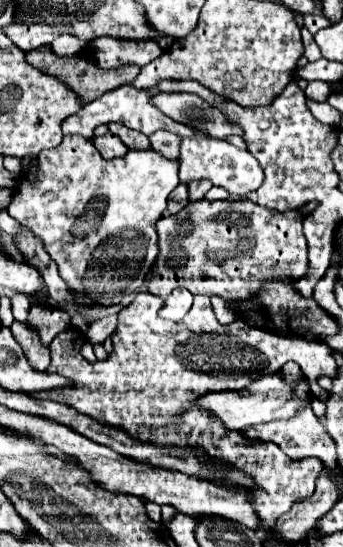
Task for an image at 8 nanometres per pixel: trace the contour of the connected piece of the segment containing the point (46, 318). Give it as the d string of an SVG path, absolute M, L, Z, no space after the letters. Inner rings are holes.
M31 305L29 319L25 325L39 333L43 345L49 345L59 331L67 329L69 315L65 311L59 311L59 309L49 309L43 305Z

